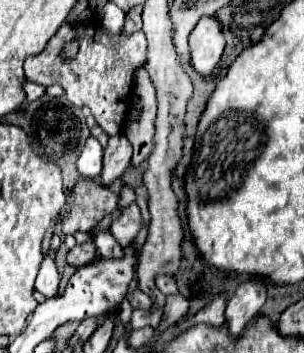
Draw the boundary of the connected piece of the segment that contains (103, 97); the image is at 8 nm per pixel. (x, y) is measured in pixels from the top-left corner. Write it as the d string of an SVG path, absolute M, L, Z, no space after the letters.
M90 19L84 37L80 39L80 51L72 63L60 61L60 51L66 39L72 37L72 31L68 25L62 25L54 39L48 42L44 51L26 59L24 73L26 79L38 85L62 85L66 89L66 99L78 107L88 107L98 121L98 125L108 133L116 135L122 131L122 123L126 119L128 107L130 107L130 89L132 89L132 77L138 67L142 67L146 59L146 37L144 31L138 31L134 35L108 35L98 19Z

